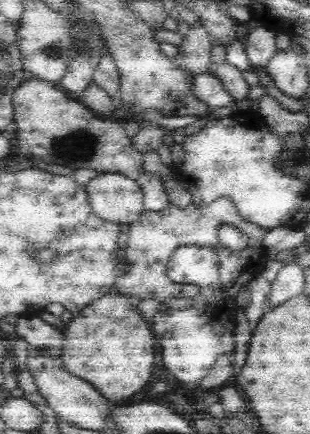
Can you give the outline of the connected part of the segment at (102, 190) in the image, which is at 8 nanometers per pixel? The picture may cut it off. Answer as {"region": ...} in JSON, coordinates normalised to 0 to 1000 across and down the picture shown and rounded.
{"region":[[[329,399],[277,424],[277,438],[287,472],[329,507],[419,518],[468,486],[452,429],[394,401]]]}

